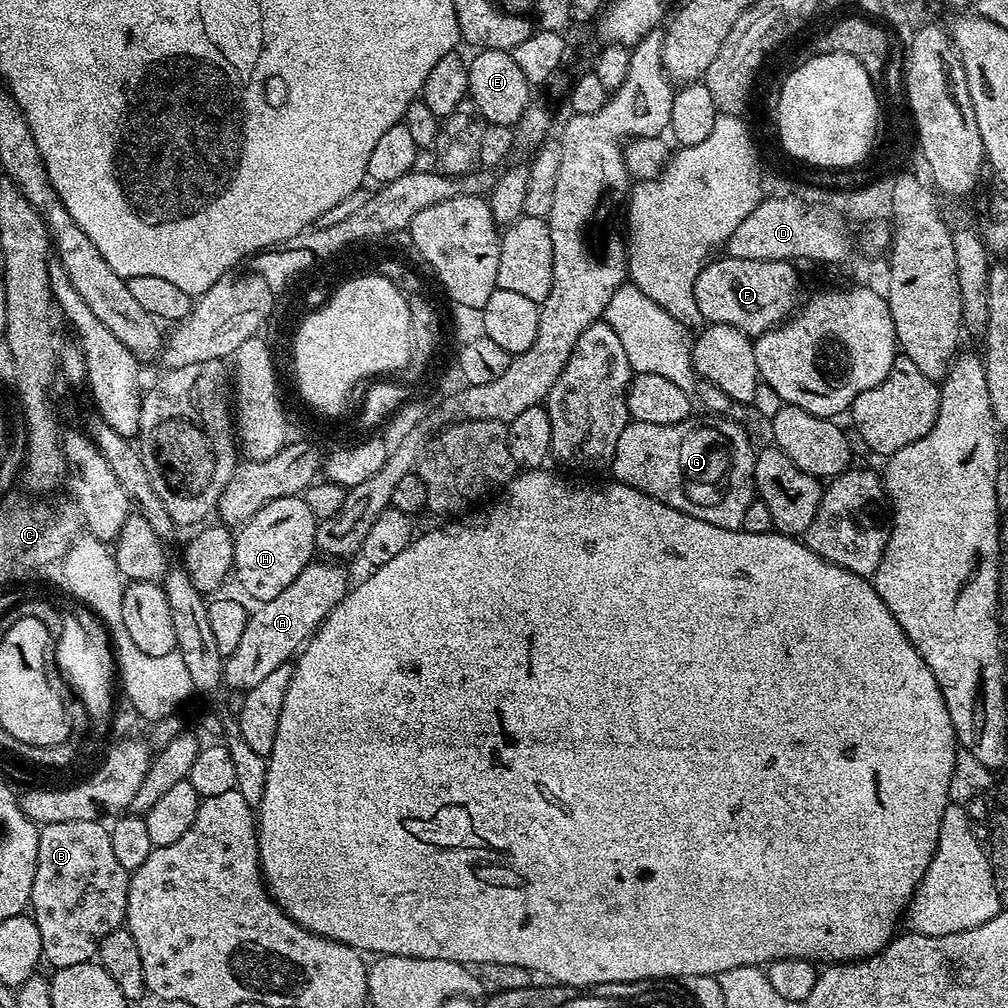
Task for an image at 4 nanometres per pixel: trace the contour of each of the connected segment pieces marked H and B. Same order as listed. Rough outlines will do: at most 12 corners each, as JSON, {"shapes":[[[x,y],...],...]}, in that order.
{"shapes":[[[303,495],[240,525],[232,567],[245,597],[278,598],[313,563]],[[100,820],[40,828],[30,915],[53,969],[125,923]]]}

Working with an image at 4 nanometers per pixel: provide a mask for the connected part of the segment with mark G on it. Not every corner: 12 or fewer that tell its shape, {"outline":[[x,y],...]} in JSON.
{"outline":[[731,418],[632,420],[610,472],[739,529],[756,452]]}

